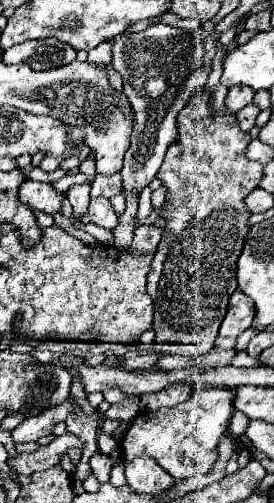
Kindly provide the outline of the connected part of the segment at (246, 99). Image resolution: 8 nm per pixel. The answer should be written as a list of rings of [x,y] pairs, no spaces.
[[[243,85],[231,87],[229,93],[227,93],[227,99],[225,99],[227,109],[229,109],[231,113],[237,113],[239,109],[243,109],[245,105],[251,103],[253,93],[255,93],[255,91],[251,91],[251,87],[243,87]]]

